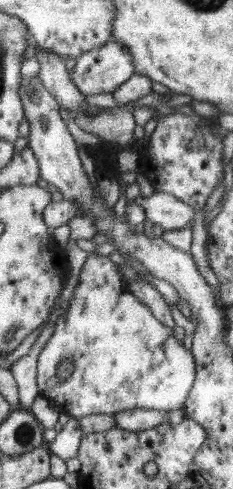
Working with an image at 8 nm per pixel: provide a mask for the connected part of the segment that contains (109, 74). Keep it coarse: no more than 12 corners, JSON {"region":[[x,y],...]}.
{"region":[[111,39],[72,62],[85,96],[114,93],[135,73]]}

